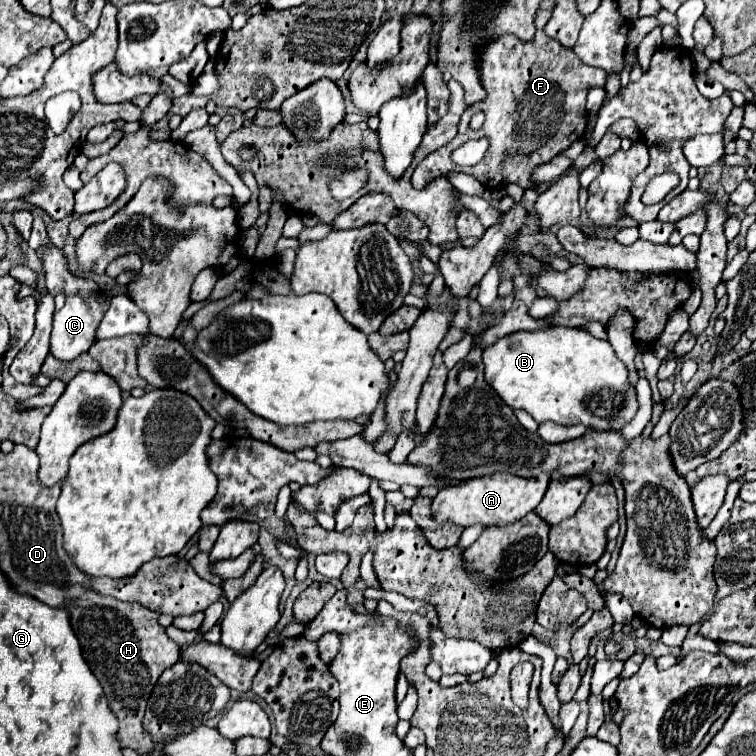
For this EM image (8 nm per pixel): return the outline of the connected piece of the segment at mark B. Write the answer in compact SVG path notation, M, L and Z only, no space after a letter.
M544 328L544 330L530 330L530 332L512 332L500 340L496 340L492 346L486 346L482 352L482 362L484 362L484 378L486 382L496 390L496 394L510 406L516 410L526 410L538 424L542 422L556 422L556 424L564 424L564 426L574 426L574 424L586 424L594 430L622 430L622 426L626 422L630 422L638 410L638 400L636 400L636 390L628 384L628 370L624 366L624 362L618 360L618 356L614 354L610 342L606 340L598 340L594 338L590 332L586 330L570 330L570 328Z

